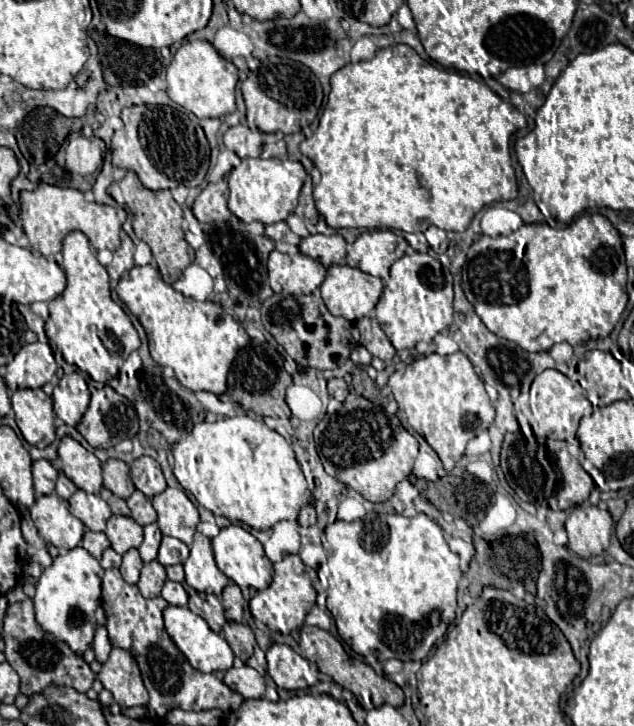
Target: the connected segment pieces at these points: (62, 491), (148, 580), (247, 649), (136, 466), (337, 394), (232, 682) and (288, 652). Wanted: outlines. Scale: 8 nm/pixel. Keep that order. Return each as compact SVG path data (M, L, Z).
M59 472L59 480L57 480L57 488L55 488L55 492L57 492L63 500L69 500L69 498L73 496L75 490L77 490L75 484L73 484L63 472Z
M149 562L141 570L141 580L137 586L145 598L155 598L161 594L165 580L167 580L165 568L159 562Z
M227 622L223 626L223 636L225 636L227 644L231 646L231 650L235 652L235 656L239 656L243 662L247 662L249 656L253 654L253 646L255 646L253 630L245 624Z
M141 456L131 464L131 480L147 498L161 494L167 488L161 466L149 456Z
M331 378L329 382L327 382L327 390L329 390L329 396L333 396L333 398L337 398L337 400L345 400L347 398L347 394L349 394L349 390L347 390L347 384L345 384L345 380L341 380L341 378Z
M249 666L229 668L225 674L225 684L233 692L239 692L243 698L263 698L263 694L265 694L263 676Z
M273 644L267 650L269 676L279 688L305 690L317 684L317 668L285 644Z

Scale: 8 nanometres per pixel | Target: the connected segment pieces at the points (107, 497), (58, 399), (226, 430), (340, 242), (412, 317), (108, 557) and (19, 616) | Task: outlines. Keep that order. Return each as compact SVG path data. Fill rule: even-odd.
M103 488L103 490L101 490L101 496L103 496L103 500L111 506L113 514L119 514L119 516L129 516L129 514L131 514L131 510L127 508L127 502L125 502L123 498L115 496L113 492L109 492L107 488Z
M75 372L63 376L53 390L53 410L69 426L77 426L89 406L89 390L85 380Z
M249 416L195 424L191 434L173 446L173 458L173 474L179 484L191 492L201 506L211 510L215 516L229 518L231 522L241 522L255 530L269 530L281 520L297 520L301 506L307 504L307 482L299 462L295 460L293 448L281 434L267 428L265 422L257 422Z
M309 234L307 238L301 240L299 250L305 256L319 260L323 266L331 266L331 264L341 264L345 260L345 246L347 242L339 234L331 234L331 236Z
M419 252L405 254L403 258L399 258L395 264L392 264L389 282L385 284L381 300L375 306L373 316L397 350L415 348L417 342L431 342L431 338L437 332L445 330L453 322L453 290L445 292L445 288L447 286L445 286L445 276L443 276L441 264L437 258L431 258L429 254L419 254Z
M107 548L107 550L103 552L101 566L103 566L103 568L119 568L119 566L121 566L121 556L119 556L113 548Z
M29 598L23 602L11 604L7 608L7 614L3 620L3 640L5 640L3 654L19 674L21 692L25 696L43 692L43 688L49 688L49 686L69 686L69 688L75 688L77 692L87 692L95 680L95 674L91 672L91 668L85 664L81 656L71 652L69 646L63 642L57 642L57 648L55 648L55 638L39 630L39 626L35 624L33 602Z

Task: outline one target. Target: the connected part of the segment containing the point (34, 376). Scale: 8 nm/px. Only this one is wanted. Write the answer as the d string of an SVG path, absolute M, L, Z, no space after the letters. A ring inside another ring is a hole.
M27 344L15 354L13 362L7 366L5 384L9 390L41 388L53 378L55 370L57 364L49 344Z

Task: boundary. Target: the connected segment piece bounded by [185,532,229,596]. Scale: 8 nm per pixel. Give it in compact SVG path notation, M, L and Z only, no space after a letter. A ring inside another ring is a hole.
M199 532L195 534L191 554L185 562L185 576L191 588L197 592L211 592L215 596L221 596L221 590L229 584L229 578L215 564L211 540Z

